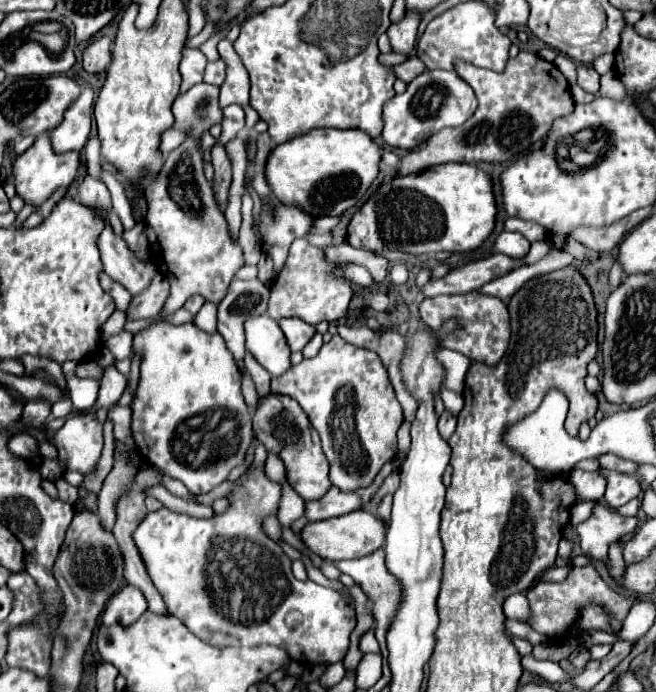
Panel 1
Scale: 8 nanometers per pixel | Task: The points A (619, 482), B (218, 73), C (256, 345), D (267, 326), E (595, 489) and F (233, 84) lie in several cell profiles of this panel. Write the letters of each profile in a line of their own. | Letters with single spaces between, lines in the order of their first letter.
A
B
C D
E
F

